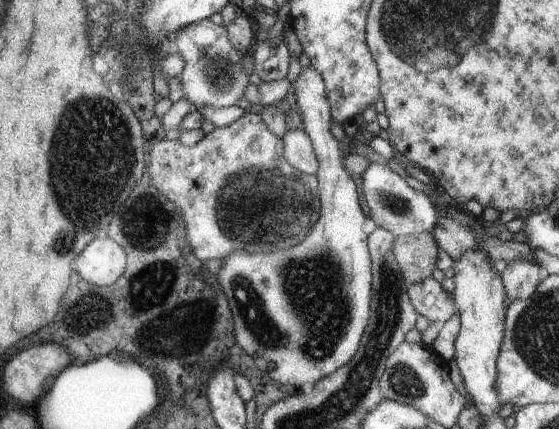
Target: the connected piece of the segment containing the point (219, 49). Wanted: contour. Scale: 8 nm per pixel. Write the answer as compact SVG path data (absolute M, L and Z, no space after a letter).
M209 18L206 21L190 23L180 29L176 36L176 47L186 67L182 71L182 89L184 99L188 99L194 107L213 105L214 107L238 106L248 87L248 73L244 71L244 53L238 51L230 39L226 37L226 29L214 25Z

